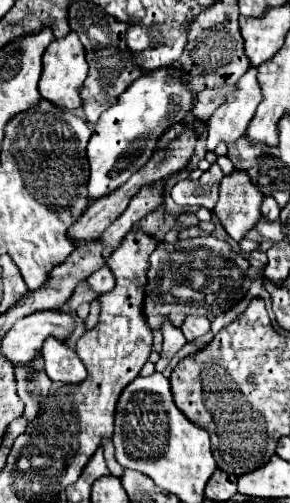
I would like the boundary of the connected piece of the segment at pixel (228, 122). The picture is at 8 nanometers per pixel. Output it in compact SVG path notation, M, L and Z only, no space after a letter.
M251 68L237 84L237 90L227 96L227 102L215 110L209 118L207 150L215 150L219 142L231 144L245 136L245 130L255 116L261 100L261 88L257 82L257 70Z

